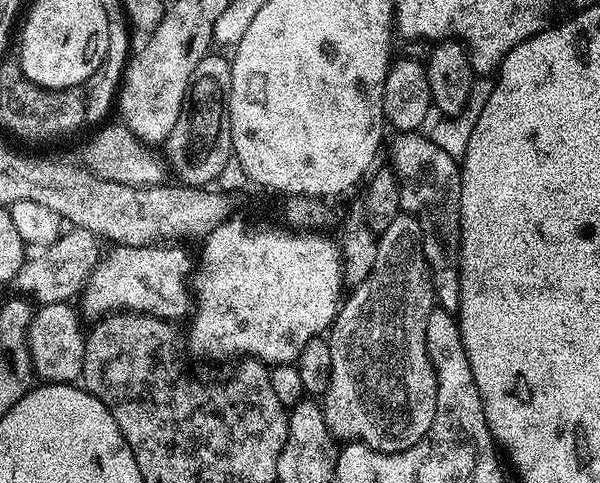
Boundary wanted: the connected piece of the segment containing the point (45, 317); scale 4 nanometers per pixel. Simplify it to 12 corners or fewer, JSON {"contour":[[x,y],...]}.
{"contour":[[71,302],[35,308],[28,348],[35,378],[83,376],[86,327]]}

